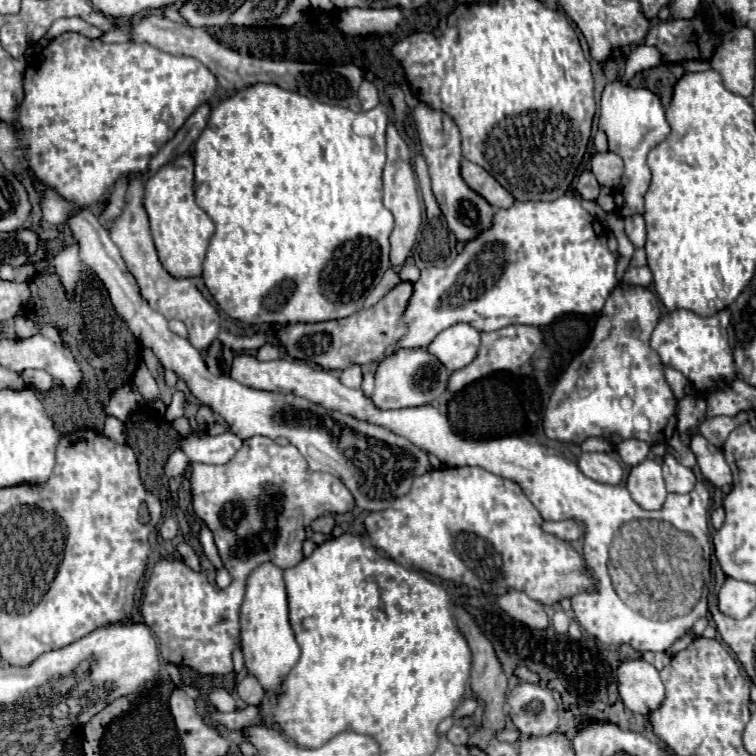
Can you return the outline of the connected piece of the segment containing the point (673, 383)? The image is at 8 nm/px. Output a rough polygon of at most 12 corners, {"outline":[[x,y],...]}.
{"outline":[[664,367],[664,377],[680,401],[686,393],[686,377],[672,367]]}

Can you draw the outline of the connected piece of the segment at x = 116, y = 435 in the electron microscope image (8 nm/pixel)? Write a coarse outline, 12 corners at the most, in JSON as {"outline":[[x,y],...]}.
{"outline":[[106,417],[102,431],[114,443],[124,443],[124,425]]}

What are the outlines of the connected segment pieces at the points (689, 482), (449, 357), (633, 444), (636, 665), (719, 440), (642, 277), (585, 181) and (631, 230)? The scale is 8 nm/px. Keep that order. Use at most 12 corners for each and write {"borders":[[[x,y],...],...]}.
{"borders":[[[666,451],[662,457],[666,489],[688,493],[694,473]],[[456,323],[428,345],[448,371],[476,357],[480,333]],[[626,439],[616,451],[626,465],[638,465],[650,455],[650,445]],[[640,657],[620,663],[618,693],[642,715],[660,707],[656,667]],[[748,413],[708,417],[698,431],[712,443],[724,445],[730,431],[748,421]],[[630,267],[622,281],[648,287],[652,271],[648,267]],[[584,171],[576,191],[584,201],[596,201],[600,193],[596,177]],[[626,217],[626,235],[636,249],[646,243],[644,219]]]}

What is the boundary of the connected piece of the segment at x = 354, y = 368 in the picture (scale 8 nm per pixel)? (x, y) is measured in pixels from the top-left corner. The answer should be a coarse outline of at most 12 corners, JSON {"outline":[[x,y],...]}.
{"outline":[[350,365],[342,371],[340,381],[358,389],[362,383],[360,367]]}

